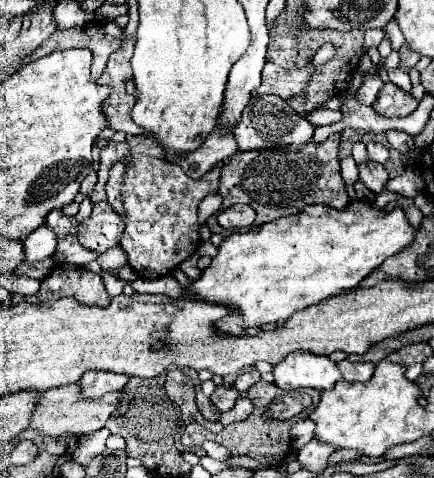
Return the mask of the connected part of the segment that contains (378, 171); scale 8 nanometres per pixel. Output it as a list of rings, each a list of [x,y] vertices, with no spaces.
[[[367,162],[367,164],[359,164],[359,178],[361,178],[361,182],[363,182],[371,192],[381,194],[381,192],[385,192],[389,174],[387,174],[387,170],[385,170],[383,164]]]

